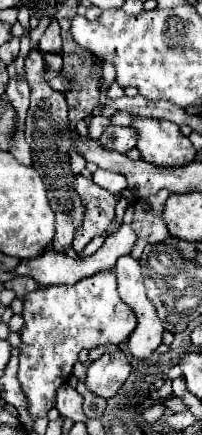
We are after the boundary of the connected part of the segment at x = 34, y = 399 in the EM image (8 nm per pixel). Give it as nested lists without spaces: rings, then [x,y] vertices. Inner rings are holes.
[[[100,271],[70,287],[40,287],[24,297],[18,381],[26,395],[32,419],[46,417],[56,405],[56,391],[72,375],[72,367],[82,349],[120,345],[134,331],[134,313],[122,303],[116,287],[114,271]]]

